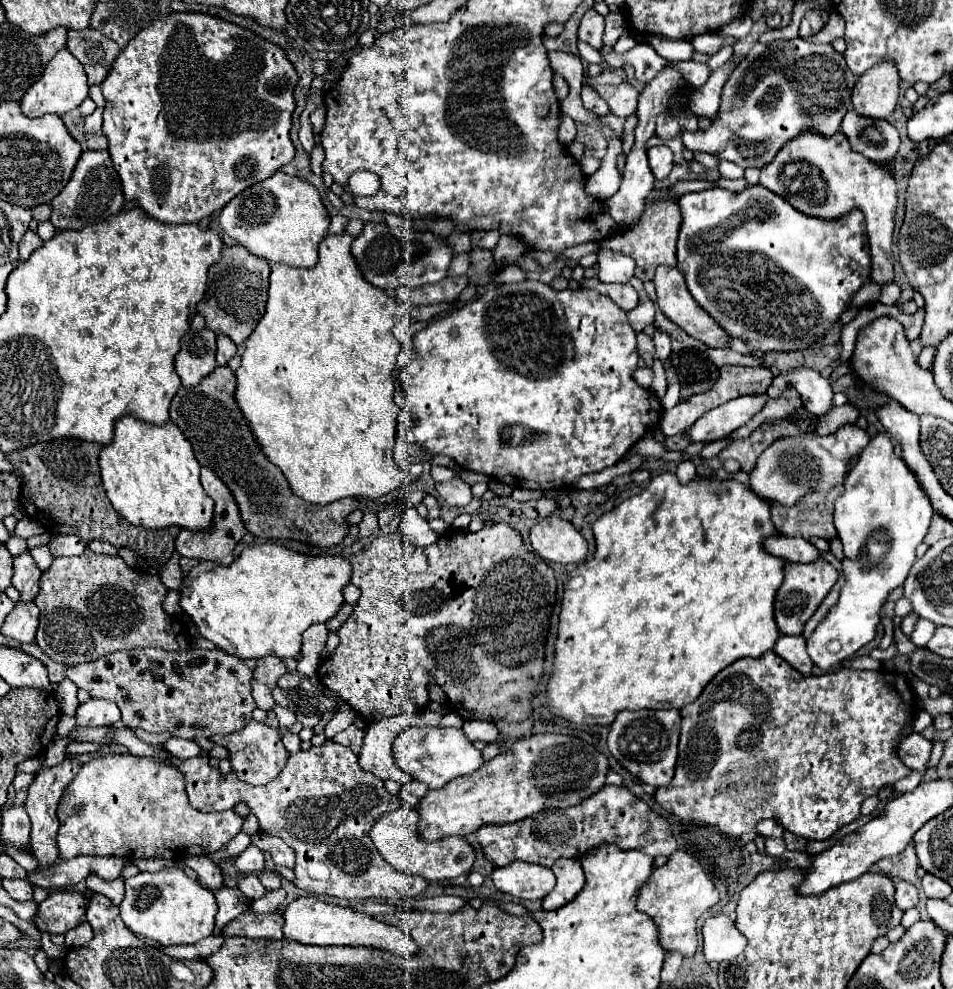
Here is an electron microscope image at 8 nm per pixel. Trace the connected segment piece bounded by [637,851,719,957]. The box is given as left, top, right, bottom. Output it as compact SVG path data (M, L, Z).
M675 851L669 861L655 869L649 881L643 883L637 891L637 909L647 913L659 927L659 941L663 949L679 951L685 957L697 951L697 919L717 901L719 893L713 881L697 863L697 859L685 851Z

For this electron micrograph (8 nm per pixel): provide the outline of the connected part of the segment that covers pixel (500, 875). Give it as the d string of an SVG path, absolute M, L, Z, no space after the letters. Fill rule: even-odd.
M515 861L515 865L495 869L491 879L499 891L519 899L543 899L555 887L555 875L551 869L519 861Z

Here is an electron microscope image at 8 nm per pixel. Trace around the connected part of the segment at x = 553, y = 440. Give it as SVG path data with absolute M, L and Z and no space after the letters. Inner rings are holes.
M523 281L523 283L507 283L497 285L483 293L477 301L467 303L459 311L445 315L443 319L435 321L433 325L427 325L421 329L413 339L413 351L409 365L401 371L401 383L405 399L411 405L411 411L415 415L415 441L429 449L431 453L447 455L453 461L459 463L461 469L483 473L491 479L497 479L505 485L519 487L519 489L531 489L531 491L551 491L551 489L563 489L565 485L573 485L579 477L589 473L599 473L615 463L621 461L621 457L649 431L657 427L657 423L663 417L663 405L657 399L657 395L649 389L639 387L633 381L633 371L637 369L639 353L637 353L637 341L635 331L627 323L627 315L621 307L617 307L609 297L591 291L591 289L565 289L555 291L549 285L541 281Z

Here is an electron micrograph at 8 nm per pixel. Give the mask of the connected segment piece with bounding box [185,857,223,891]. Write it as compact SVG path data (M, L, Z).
M191 857L191 859L185 859L185 863L199 875L199 881L209 891L223 887L223 877L221 877L217 865L213 861L209 861L209 857Z

